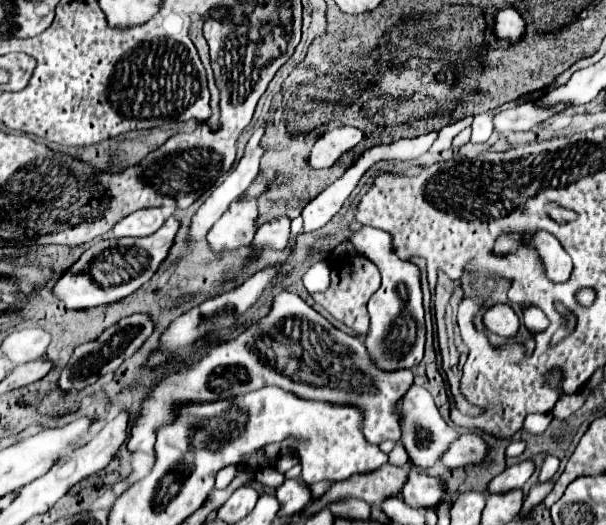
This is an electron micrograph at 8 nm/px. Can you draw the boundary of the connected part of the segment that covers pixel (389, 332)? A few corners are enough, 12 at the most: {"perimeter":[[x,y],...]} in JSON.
{"perimeter":[[387,232],[349,236],[381,270],[367,304],[369,356],[385,372],[417,366],[425,322],[419,268]]}

